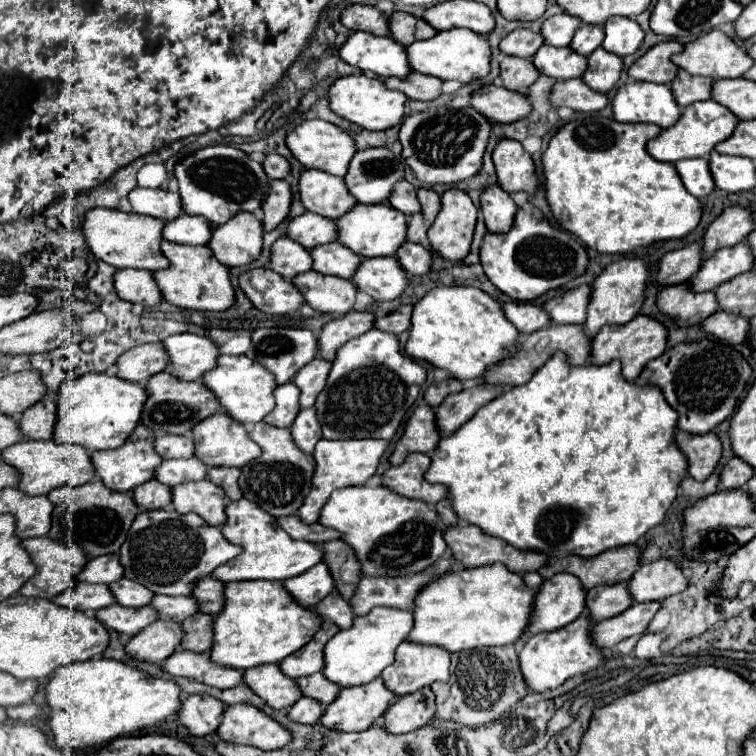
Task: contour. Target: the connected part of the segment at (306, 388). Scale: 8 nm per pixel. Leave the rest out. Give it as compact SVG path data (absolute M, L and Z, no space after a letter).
M315 358L297 372L293 382L301 390L301 408L309 408L315 404L317 394L321 392L321 388L325 388L325 380L327 380L331 368L333 368L333 362Z

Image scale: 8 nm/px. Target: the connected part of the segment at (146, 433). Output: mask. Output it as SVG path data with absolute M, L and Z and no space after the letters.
M139 424L135 428L133 436L129 436L129 440L125 440L125 444L121 448L93 452L91 462L93 462L95 470L97 470L97 476L105 482L105 486L109 486L115 492L131 492L137 486L153 480L155 470L163 462L163 458L155 450L155 438L157 438L157 434L153 432L153 428L145 428L143 424Z

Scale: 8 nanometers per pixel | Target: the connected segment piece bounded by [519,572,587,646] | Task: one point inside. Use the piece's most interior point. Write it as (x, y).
(560, 600)

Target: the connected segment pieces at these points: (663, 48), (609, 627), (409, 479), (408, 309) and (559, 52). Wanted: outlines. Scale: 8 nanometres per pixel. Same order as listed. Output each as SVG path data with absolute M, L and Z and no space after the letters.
M669 40L669 42L661 42L653 48L649 48L639 60L635 60L631 64L631 68L627 70L627 74L633 80L641 80L641 82L657 82L657 84L669 84L675 76L677 76L677 66L669 60L671 54L681 52L683 44Z
M659 602L631 604L631 608L627 608L619 616L597 622L597 626L593 628L595 644L603 650L611 650L615 644L619 644L621 640L625 640L629 636L645 634L647 624L653 620L653 616L657 614L659 608L661 608Z
M409 454L401 466L391 466L383 474L383 486L399 492L405 498L425 500L427 504L435 506L443 498L447 498L447 490L441 484L425 482L425 472L431 464L427 454Z
M401 304L397 310L393 310L385 316L379 316L375 320L375 328L391 332L391 334L401 334L403 330L411 328L411 312L413 312L413 306Z
M543 44L533 56L533 64L545 76L551 76L555 80L569 80L579 78L585 72L587 58L573 52L571 48L553 48L549 44Z

